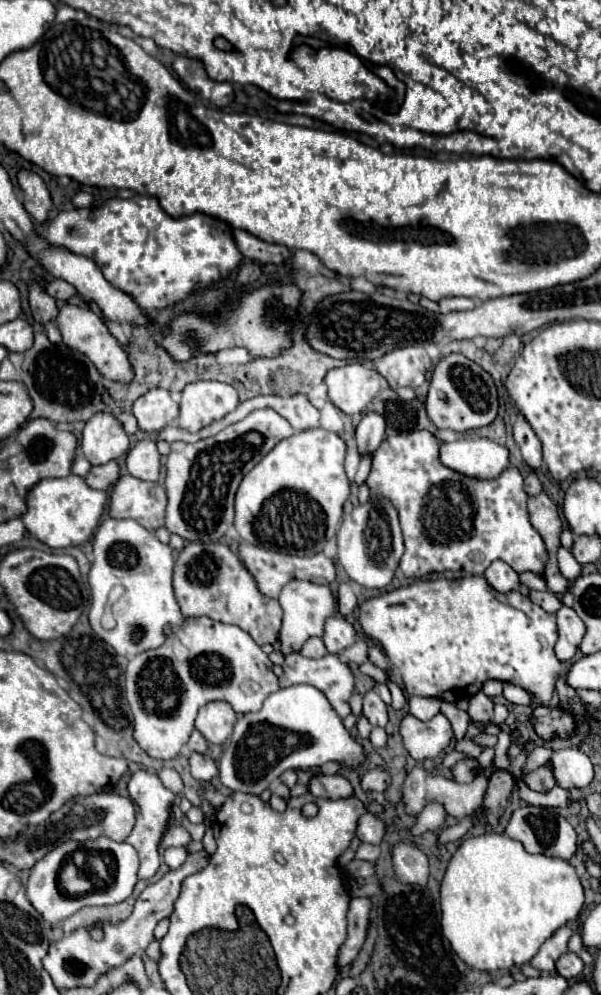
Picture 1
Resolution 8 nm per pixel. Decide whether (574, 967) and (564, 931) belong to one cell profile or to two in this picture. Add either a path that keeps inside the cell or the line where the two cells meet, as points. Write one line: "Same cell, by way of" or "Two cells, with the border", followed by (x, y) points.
Two cells, with the border (555, 972), (555, 966), (558, 962), (558, 959), (560, 959), (560, 957), (564, 955), (564, 953), (569, 952)

